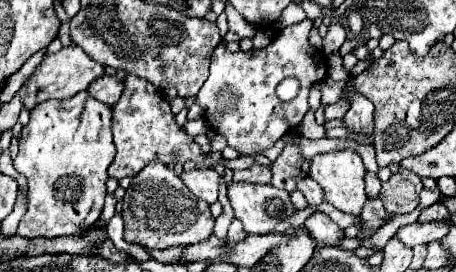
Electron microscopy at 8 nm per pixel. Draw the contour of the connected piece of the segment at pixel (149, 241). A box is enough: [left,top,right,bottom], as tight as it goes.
[124,162,214,250]

